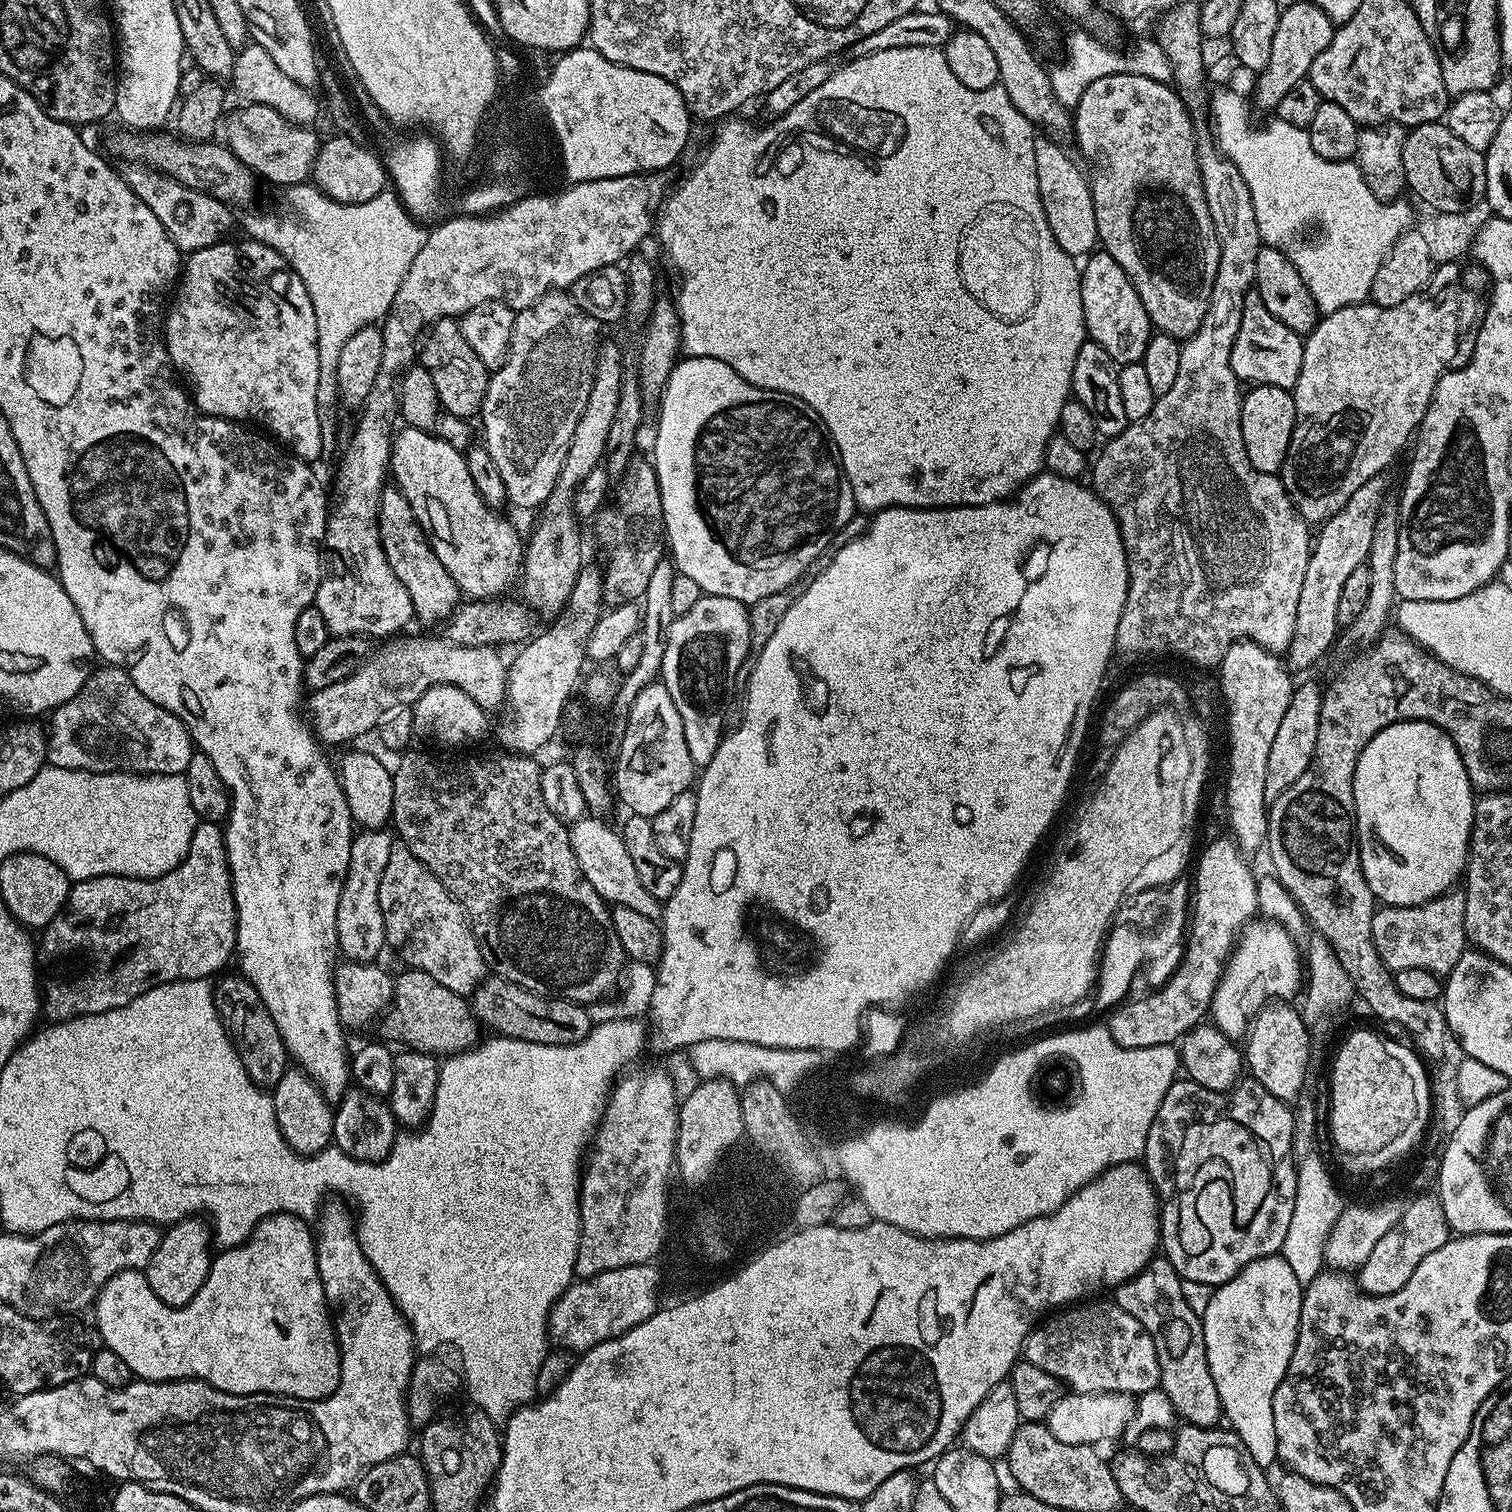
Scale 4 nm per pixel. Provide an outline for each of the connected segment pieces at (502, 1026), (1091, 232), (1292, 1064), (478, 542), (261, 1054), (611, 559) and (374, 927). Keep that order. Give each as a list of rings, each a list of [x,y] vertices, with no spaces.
[[[489,975],[476,987],[470,997],[470,1007],[477,1020],[489,1033],[509,1036],[512,1040],[525,1040],[535,1044],[562,1046],[582,1042],[592,1031],[594,1023],[589,1009],[572,1000],[538,996],[503,976]]]
[[[1044,134],[1037,135],[1034,142],[1039,196],[1042,198],[1047,225],[1050,226],[1055,241],[1068,256],[1082,258],[1089,255],[1099,241],[1091,183],[1085,171],[1083,174],[1077,164],[1057,144],[1059,143],[1055,139]]]
[[[1269,1003],[1251,1017],[1246,1039],[1242,1044],[1242,1055],[1251,1079],[1266,1086],[1266,1090],[1270,1090],[1274,1098],[1285,1102],[1296,1102],[1300,1100],[1304,1092],[1302,1091],[1304,1079],[1308,1076],[1310,1029],[1303,1024],[1301,1013],[1296,1008],[1292,1009],[1288,1004],[1291,1003]]]
[[[407,426],[401,427],[401,429],[402,429],[401,432],[399,433],[397,431],[395,433],[395,435],[393,435],[393,438],[392,438],[392,458],[390,461],[390,476],[391,476],[391,479],[392,479],[392,476],[394,479],[396,479],[396,480],[393,480],[395,487],[400,489],[400,493],[402,493],[402,495],[406,498],[406,502],[410,502],[410,510],[414,510],[414,514],[416,515],[416,521],[419,522],[420,525],[422,526],[424,535],[427,536],[427,538],[428,538],[429,546],[432,547],[432,549],[434,550],[434,554],[438,554],[438,562],[442,562],[442,566],[446,566],[446,570],[450,574],[450,578],[454,578],[454,582],[460,588],[461,593],[463,593],[463,595],[465,597],[468,597],[468,598],[500,598],[500,597],[503,597],[505,595],[505,593],[507,593],[504,591],[506,591],[507,588],[510,587],[511,584],[515,582],[515,580],[517,583],[518,577],[521,575],[522,565],[524,562],[524,549],[526,547],[525,541],[523,539],[520,541],[520,536],[518,533],[516,533],[515,526],[512,525],[511,522],[508,521],[506,517],[500,516],[500,515],[504,515],[504,514],[497,514],[489,506],[489,504],[487,504],[487,502],[484,501],[484,499],[482,498],[482,494],[478,494],[478,486],[474,486],[474,478],[470,478],[470,470],[468,469],[468,467],[466,466],[466,462],[464,461],[465,453],[459,452],[458,450],[454,450],[454,446],[450,446],[450,442],[446,442],[442,437],[433,434],[431,431],[423,432],[422,430],[418,430],[417,428],[409,428]]]
[[[243,974],[235,975],[221,975],[215,981],[217,984],[211,989],[214,1006],[248,1077],[259,1088],[271,1090],[290,1067],[290,1057],[282,1042],[282,1034],[278,1034],[278,1026],[274,1026],[274,1018],[270,1018],[270,1010],[266,1010],[258,990],[254,990],[252,983]]]
[[[640,459],[630,461],[627,472],[619,481],[620,489],[617,492],[615,489],[614,499],[594,517],[594,523],[597,524],[596,536],[600,539],[600,548],[604,551],[605,558],[608,559],[602,564],[604,604],[608,606],[643,601],[655,567],[666,556],[664,515],[656,466],[651,459]]]
[[[365,828],[352,837],[350,866],[346,870],[342,898],[338,898],[336,923],[336,947],[345,961],[367,964],[375,961],[380,951],[385,951],[384,919],[382,906],[378,902],[378,886],[382,886],[382,873],[386,870],[393,843],[393,833],[384,828]]]

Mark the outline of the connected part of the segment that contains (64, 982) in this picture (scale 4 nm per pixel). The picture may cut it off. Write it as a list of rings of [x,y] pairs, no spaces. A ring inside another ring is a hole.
[[[216,822],[197,823],[194,838],[190,838],[190,850],[185,854],[183,862],[158,878],[143,880],[125,876],[95,876],[89,880],[75,881],[69,887],[68,897],[61,906],[60,913],[43,929],[41,936],[44,937],[38,940],[38,976],[42,981],[42,1012],[52,1022],[73,1020],[75,1016],[102,1014],[106,1010],[118,1010],[118,1006],[126,1006],[131,1000],[159,984],[215,977],[221,971],[219,968],[228,959],[233,959],[236,951],[236,899],[232,893],[232,873],[228,871],[228,851],[224,848],[221,825]]]

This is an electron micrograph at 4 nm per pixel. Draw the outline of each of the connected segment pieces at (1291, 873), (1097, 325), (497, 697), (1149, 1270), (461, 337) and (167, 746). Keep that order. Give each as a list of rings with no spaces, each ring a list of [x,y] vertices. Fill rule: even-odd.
[[[1399,630],[1385,631],[1371,647],[1353,656],[1356,657],[1337,674],[1336,681],[1324,692],[1322,714],[1318,722],[1318,742],[1306,774],[1302,774],[1302,778],[1298,778],[1298,782],[1294,782],[1290,790],[1271,801],[1268,809],[1266,853],[1272,859],[1271,871],[1296,900],[1307,923],[1315,929],[1341,963],[1342,970],[1349,976],[1355,988],[1355,995],[1360,1000],[1364,999],[1365,1006],[1378,1019],[1389,1020],[1390,1023],[1405,1028],[1412,1035],[1411,1043],[1421,1057],[1429,1056],[1432,1060],[1440,1060],[1448,1048],[1448,1040],[1450,1044],[1443,1007],[1436,1002],[1418,1002],[1418,998],[1406,998],[1406,994],[1398,990],[1393,973],[1380,961],[1372,941],[1372,914],[1378,907],[1378,901],[1366,882],[1360,861],[1360,846],[1356,842],[1354,827],[1356,811],[1352,783],[1362,750],[1383,728],[1403,720],[1428,720],[1431,724],[1442,722],[1444,702],[1454,702],[1454,698],[1470,698],[1470,688],[1478,688],[1484,684],[1472,676],[1455,672]]]
[[[1093,251],[1083,263],[1080,285],[1087,335],[1098,342],[1098,346],[1102,346],[1110,358],[1114,358],[1117,366],[1141,363],[1153,327],[1148,321],[1146,306],[1142,306],[1142,298],[1138,298],[1138,290],[1134,290],[1122,266],[1118,266],[1118,262],[1114,262],[1114,258],[1110,258],[1106,251]]]
[[[412,636],[405,644],[396,644],[393,648],[384,648],[369,656],[368,661],[354,674],[342,678],[342,682],[334,682],[334,686],[326,686],[322,690],[312,692],[312,712],[316,715],[314,731],[325,745],[344,744],[347,740],[356,740],[368,731],[379,729],[382,721],[389,715],[391,708],[411,706],[416,703],[426,690],[439,684],[449,684],[470,694],[474,702],[485,710],[493,710],[505,703],[508,695],[508,664],[499,656],[497,649],[491,644],[486,646],[458,646],[451,639],[438,640],[428,636]]]
[[[1154,1258],[1138,1275],[1115,1285],[1114,1302],[1126,1314],[1134,1314],[1150,1334],[1158,1354],[1159,1391],[1166,1394],[1170,1406],[1184,1424],[1214,1428],[1221,1423],[1224,1407],[1218,1398],[1218,1386],[1210,1374],[1206,1358],[1204,1325],[1197,1309],[1191,1308],[1182,1294],[1184,1280],[1166,1258]]]
[[[459,319],[437,320],[431,325],[423,337],[418,360],[426,370],[430,370],[430,379],[438,389],[440,406],[444,412],[465,418],[475,417],[479,413],[486,398],[490,369],[466,342],[466,337],[460,329]]]
[[[111,666],[97,667],[92,675],[89,676],[88,681],[82,686],[82,690],[78,690],[78,694],[74,694],[74,698],[66,701],[63,708],[55,709],[51,713],[50,720],[56,722],[56,763],[52,766],[54,768],[73,768],[83,772],[118,772],[127,770],[146,776],[165,776],[166,774],[179,776],[186,770],[194,751],[192,735],[186,730],[183,722],[174,714],[170,714],[170,710],[150,702],[150,698],[146,698],[146,694],[142,694],[142,690],[138,690],[138,686],[134,686],[134,682],[122,669]]]

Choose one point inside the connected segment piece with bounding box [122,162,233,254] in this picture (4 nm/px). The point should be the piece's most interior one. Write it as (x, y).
(194, 220)

